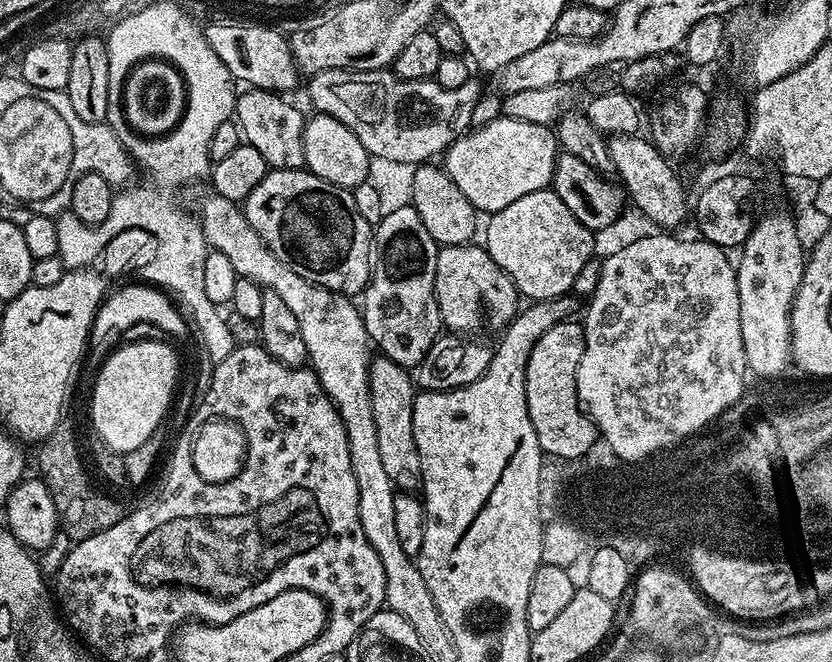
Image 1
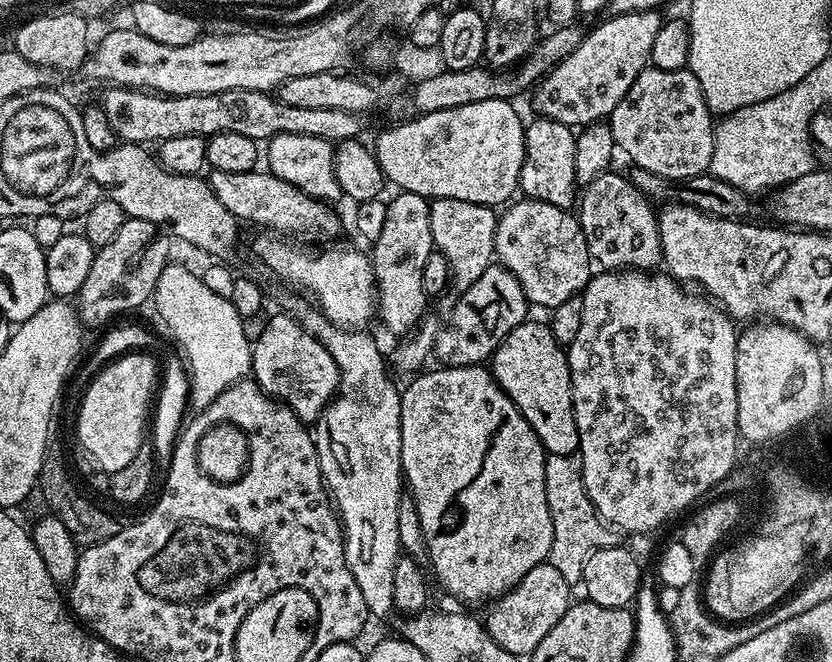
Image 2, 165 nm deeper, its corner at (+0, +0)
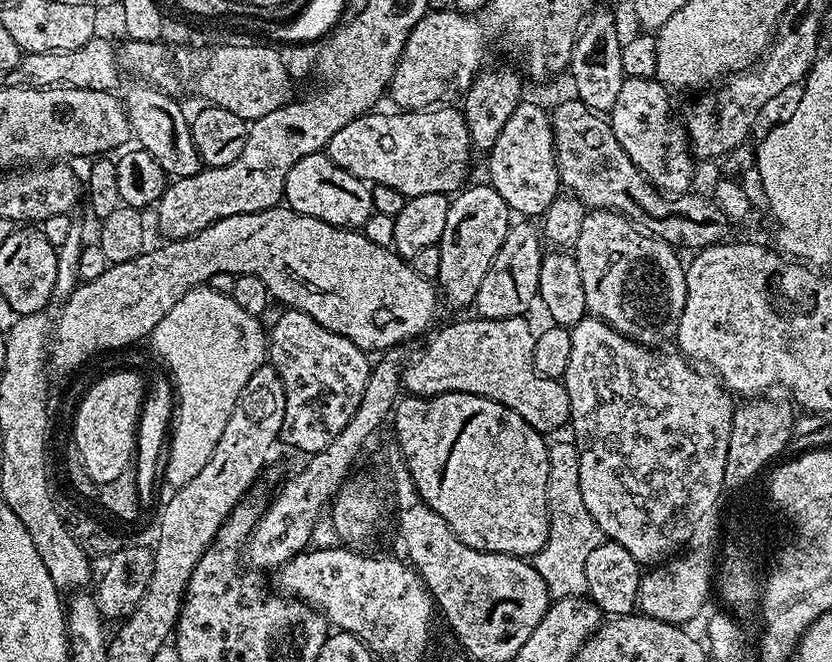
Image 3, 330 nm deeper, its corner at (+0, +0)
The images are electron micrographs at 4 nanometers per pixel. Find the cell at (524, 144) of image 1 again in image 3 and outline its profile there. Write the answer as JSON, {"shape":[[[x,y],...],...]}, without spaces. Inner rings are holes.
{"shape":[[[433,106],[427,110],[391,110],[380,112],[373,110],[346,122],[334,138],[330,138],[326,149],[328,157],[334,166],[342,166],[354,178],[363,180],[369,185],[381,184],[398,190],[404,197],[418,194],[434,194],[442,192],[455,194],[465,187],[468,176],[468,163],[474,157],[472,139],[468,133],[468,124],[464,120],[464,113],[459,107]]]}

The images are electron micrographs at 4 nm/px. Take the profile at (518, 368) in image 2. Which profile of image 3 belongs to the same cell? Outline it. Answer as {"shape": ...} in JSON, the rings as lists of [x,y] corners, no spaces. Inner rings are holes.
{"shape":[[[511,316],[501,320],[456,320],[445,328],[437,327],[427,337],[428,345],[420,352],[420,357],[402,372],[402,384],[413,396],[437,396],[447,392],[465,392],[490,398],[518,414],[534,430],[542,434],[556,432],[571,421],[570,398],[563,383],[546,378],[534,366],[534,342],[536,332],[527,324],[524,316]]]}

